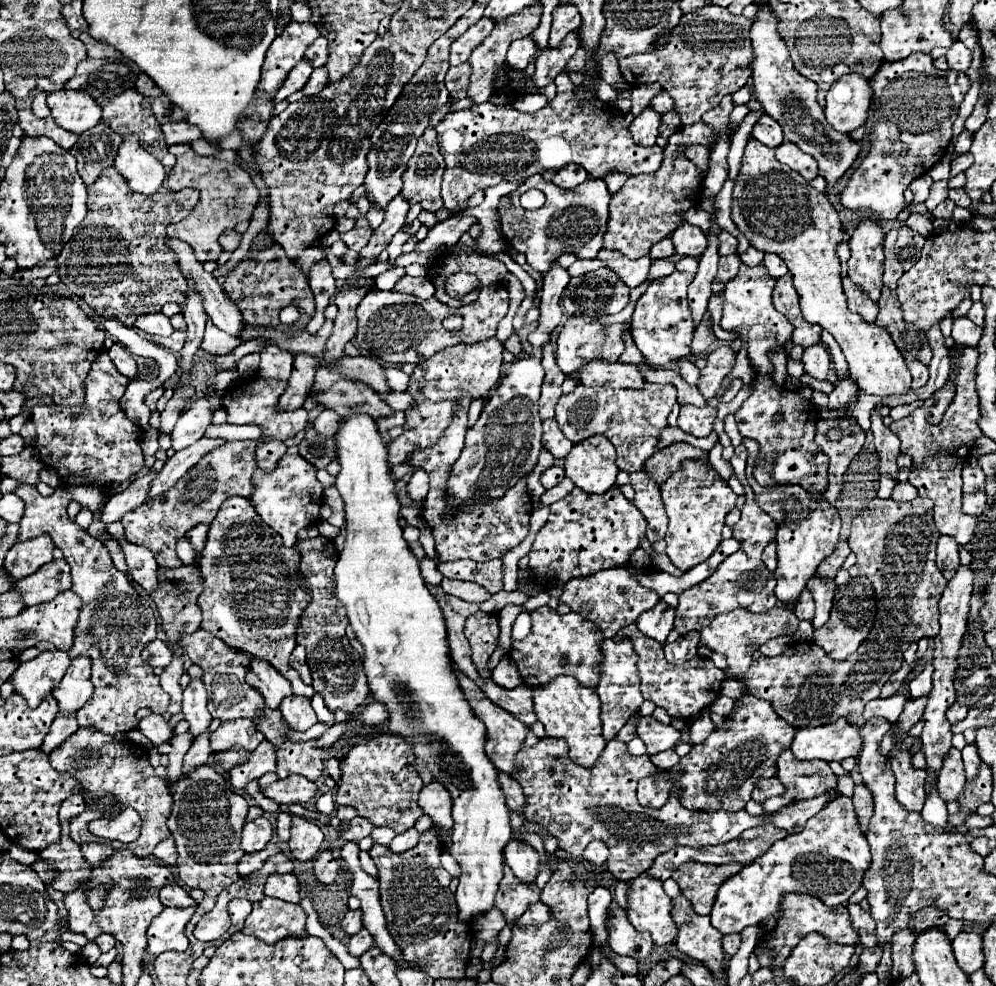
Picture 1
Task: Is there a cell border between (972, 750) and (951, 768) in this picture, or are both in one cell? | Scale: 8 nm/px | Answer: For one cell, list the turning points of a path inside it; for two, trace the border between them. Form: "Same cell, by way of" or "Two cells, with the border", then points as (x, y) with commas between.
Two cells, with the border (961, 751), (963, 764), (965, 767), (965, 776), (967, 777), (967, 780)

